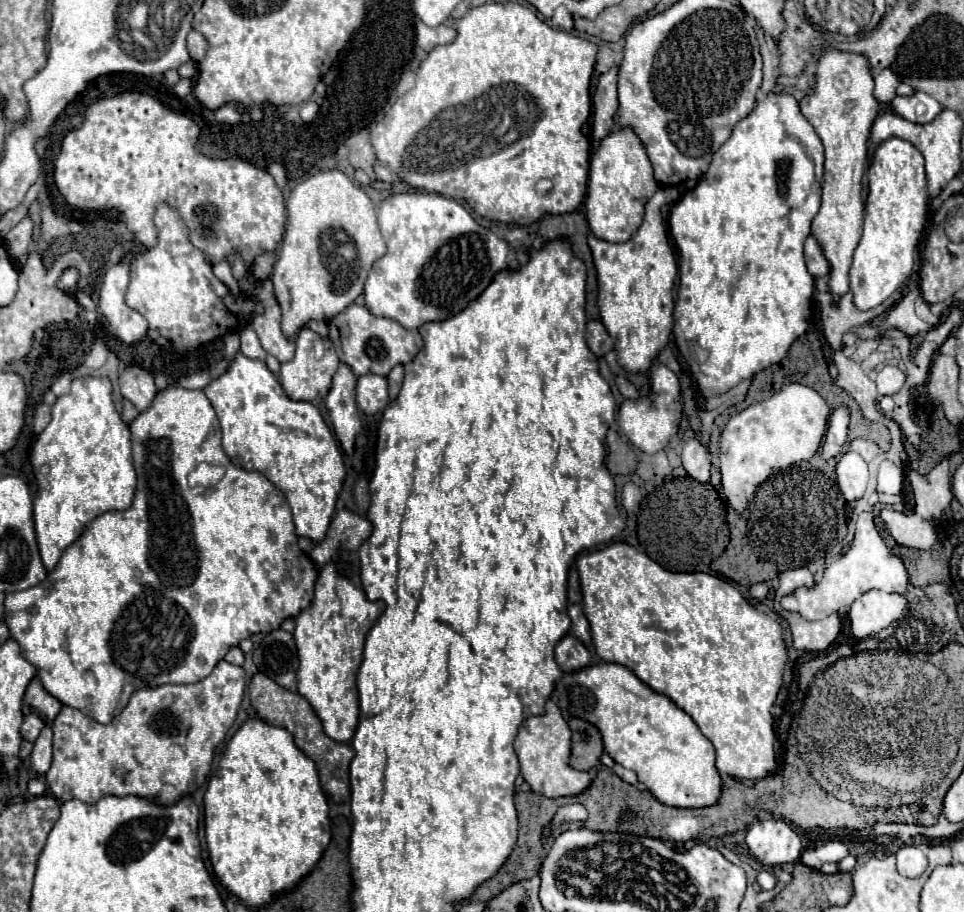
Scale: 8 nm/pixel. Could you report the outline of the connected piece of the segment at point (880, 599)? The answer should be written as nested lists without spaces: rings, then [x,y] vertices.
[[[867,591],[849,609],[851,633],[859,639],[871,637],[881,629],[889,627],[901,617],[907,607],[907,599],[897,593]]]

